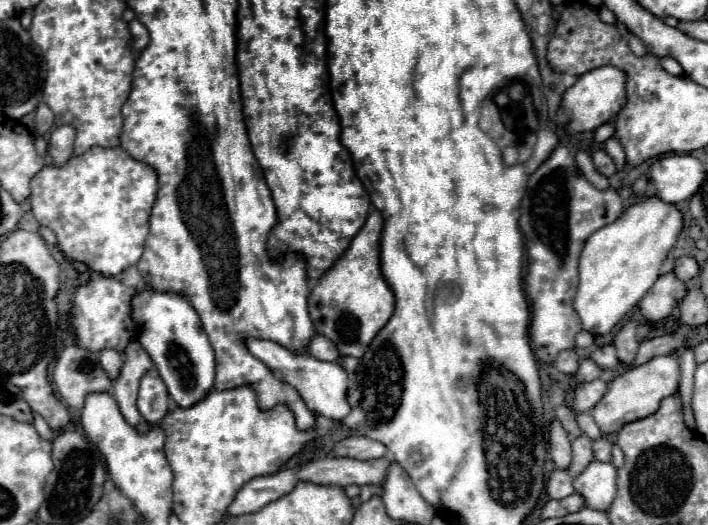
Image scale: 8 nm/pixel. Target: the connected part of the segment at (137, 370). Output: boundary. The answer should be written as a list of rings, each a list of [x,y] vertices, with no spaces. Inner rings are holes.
[[[132,341],[126,347],[124,353],[124,367],[120,371],[120,377],[114,379],[112,383],[112,391],[114,391],[114,399],[120,407],[120,413],[124,415],[124,419],[136,427],[140,423],[140,411],[136,407],[136,399],[138,399],[138,387],[140,387],[140,379],[142,375],[152,369],[154,363],[150,359],[150,355],[140,347],[138,341]]]

